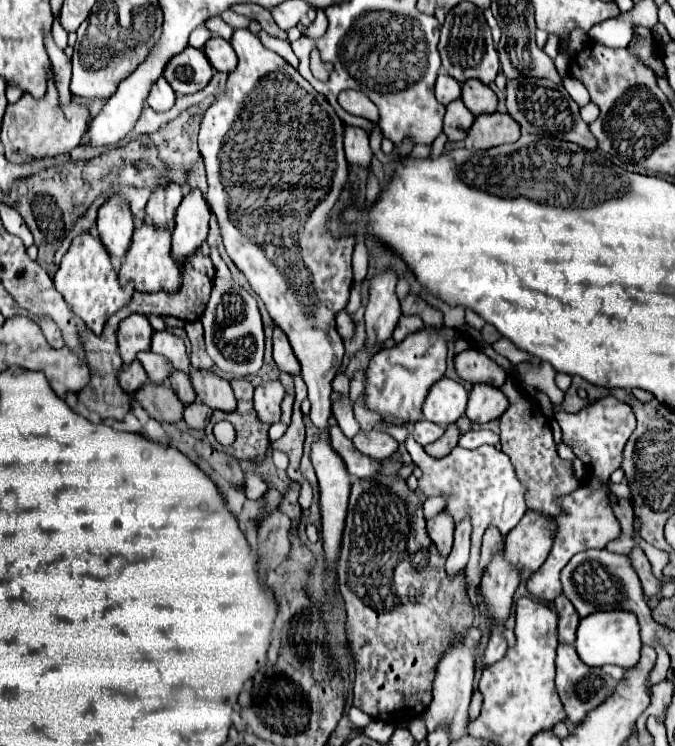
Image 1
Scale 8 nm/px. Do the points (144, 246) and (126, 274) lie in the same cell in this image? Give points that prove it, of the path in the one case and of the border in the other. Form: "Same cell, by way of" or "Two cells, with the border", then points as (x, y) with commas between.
Same cell, by way of (127, 270)

